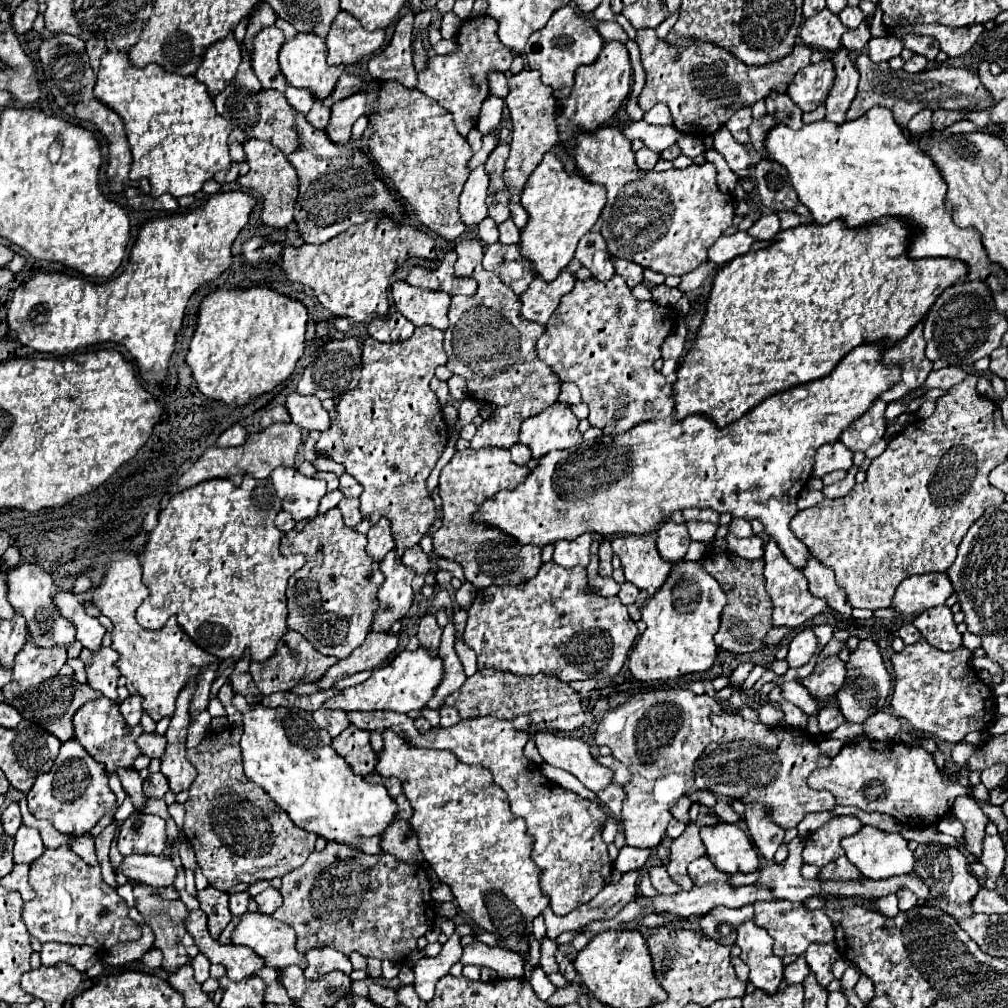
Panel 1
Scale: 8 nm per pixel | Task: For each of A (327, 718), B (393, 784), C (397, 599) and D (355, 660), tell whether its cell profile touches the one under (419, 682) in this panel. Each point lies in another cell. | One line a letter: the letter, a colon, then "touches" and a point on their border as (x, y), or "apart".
A: touches (335, 708)
B: apart
C: apart
D: touches (379, 667)

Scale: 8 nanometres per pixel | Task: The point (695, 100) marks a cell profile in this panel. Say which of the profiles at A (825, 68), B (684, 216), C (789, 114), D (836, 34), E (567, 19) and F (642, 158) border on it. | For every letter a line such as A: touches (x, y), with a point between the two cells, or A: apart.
A: touches (795, 75)
B: apart
C: touches (774, 91)
D: touches (808, 45)
E: apart
F: apart

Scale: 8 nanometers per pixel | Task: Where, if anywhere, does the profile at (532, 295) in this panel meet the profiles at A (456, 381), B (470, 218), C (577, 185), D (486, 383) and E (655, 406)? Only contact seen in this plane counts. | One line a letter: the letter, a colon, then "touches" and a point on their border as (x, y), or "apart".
A: apart
B: apart
C: touches (550, 280)
D: touches (526, 318)
E: touches (559, 302)

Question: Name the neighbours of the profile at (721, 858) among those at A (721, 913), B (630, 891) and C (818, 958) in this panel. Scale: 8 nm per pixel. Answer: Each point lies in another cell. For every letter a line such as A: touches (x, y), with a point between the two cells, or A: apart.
A: apart
B: apart
C: apart

